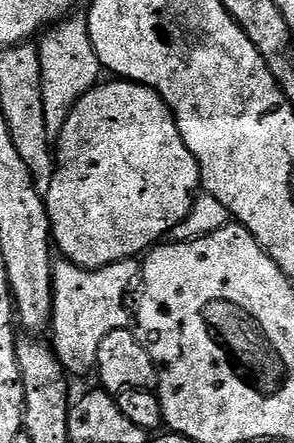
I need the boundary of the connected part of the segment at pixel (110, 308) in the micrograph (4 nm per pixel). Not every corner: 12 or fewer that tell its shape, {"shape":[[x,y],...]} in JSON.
{"shape":[[137,258],[53,263],[51,345],[70,376],[126,329]]}

